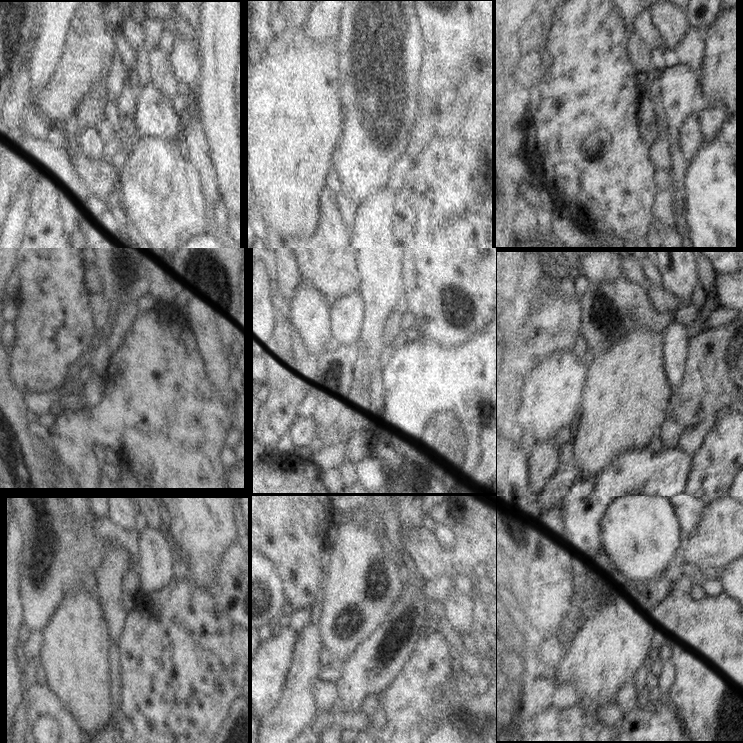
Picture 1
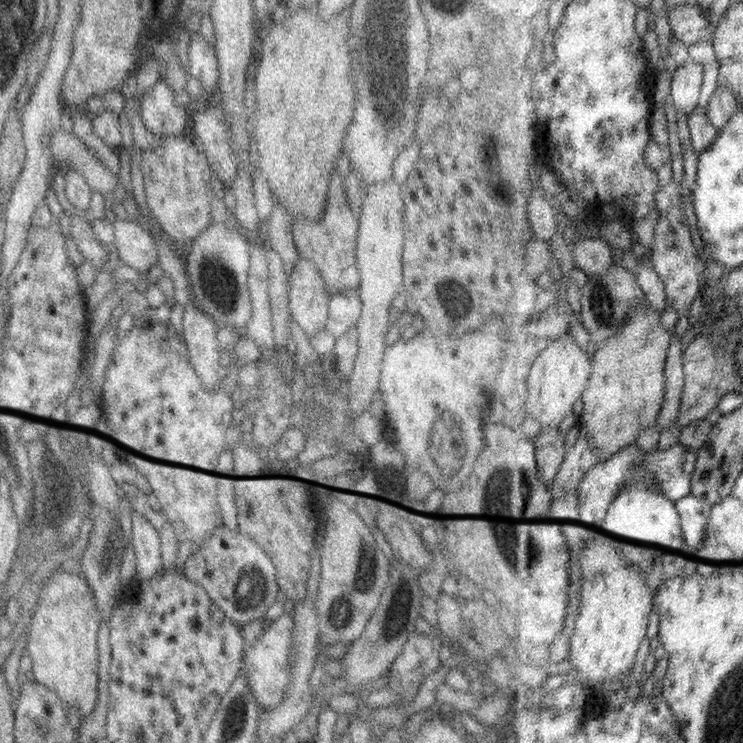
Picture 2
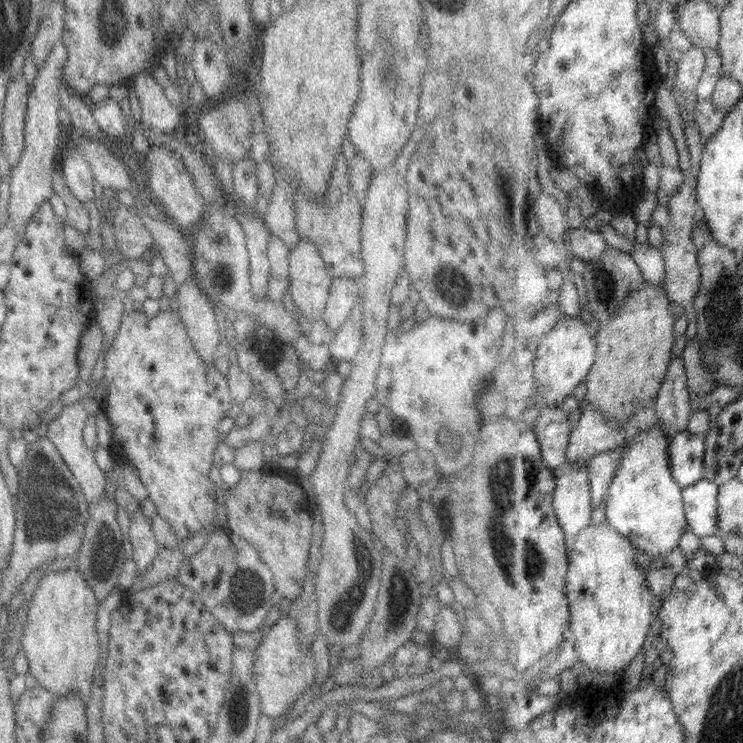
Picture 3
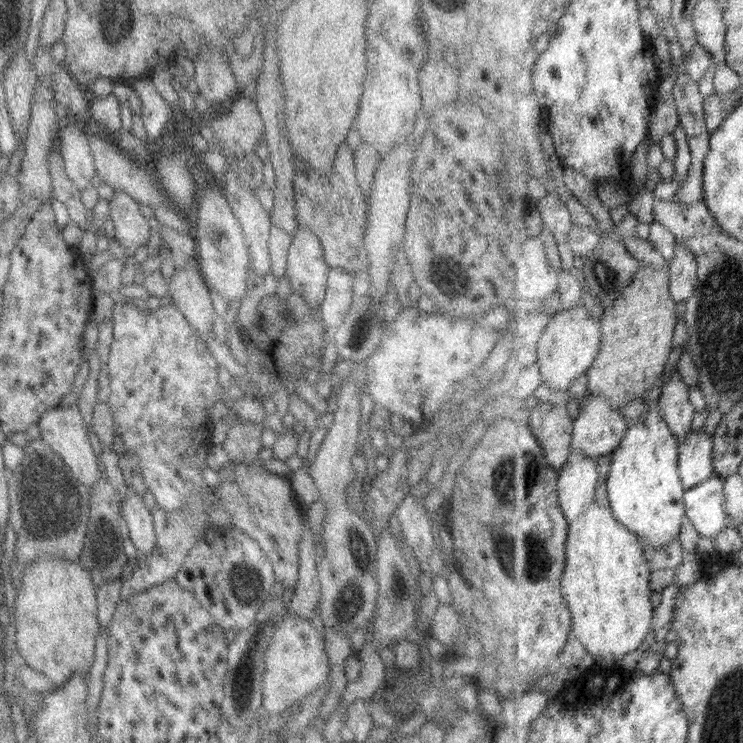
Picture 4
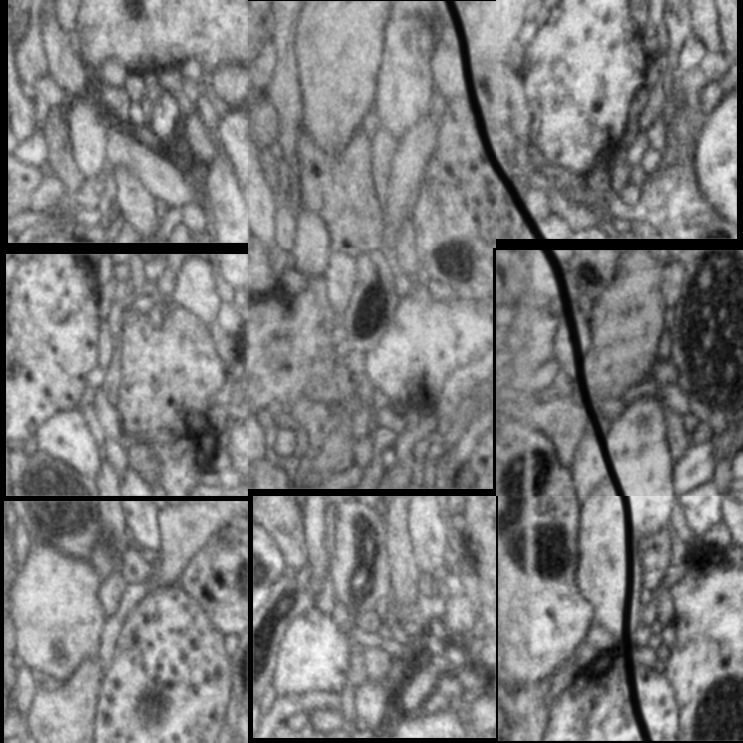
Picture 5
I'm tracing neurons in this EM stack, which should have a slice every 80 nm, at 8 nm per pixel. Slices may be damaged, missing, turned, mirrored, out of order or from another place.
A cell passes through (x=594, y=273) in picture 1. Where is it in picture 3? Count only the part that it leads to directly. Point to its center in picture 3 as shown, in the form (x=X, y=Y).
(x=586, y=244)

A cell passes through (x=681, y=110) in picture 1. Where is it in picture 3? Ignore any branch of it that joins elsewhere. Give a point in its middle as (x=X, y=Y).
(x=691, y=66)

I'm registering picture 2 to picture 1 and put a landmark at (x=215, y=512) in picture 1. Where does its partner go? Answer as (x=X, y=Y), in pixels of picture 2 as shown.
(x=205, y=508)

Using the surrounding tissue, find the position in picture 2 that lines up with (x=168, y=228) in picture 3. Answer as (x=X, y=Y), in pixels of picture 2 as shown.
(x=167, y=233)

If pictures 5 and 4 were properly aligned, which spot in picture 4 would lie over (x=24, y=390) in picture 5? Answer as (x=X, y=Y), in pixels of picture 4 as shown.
(x=16, y=385)

